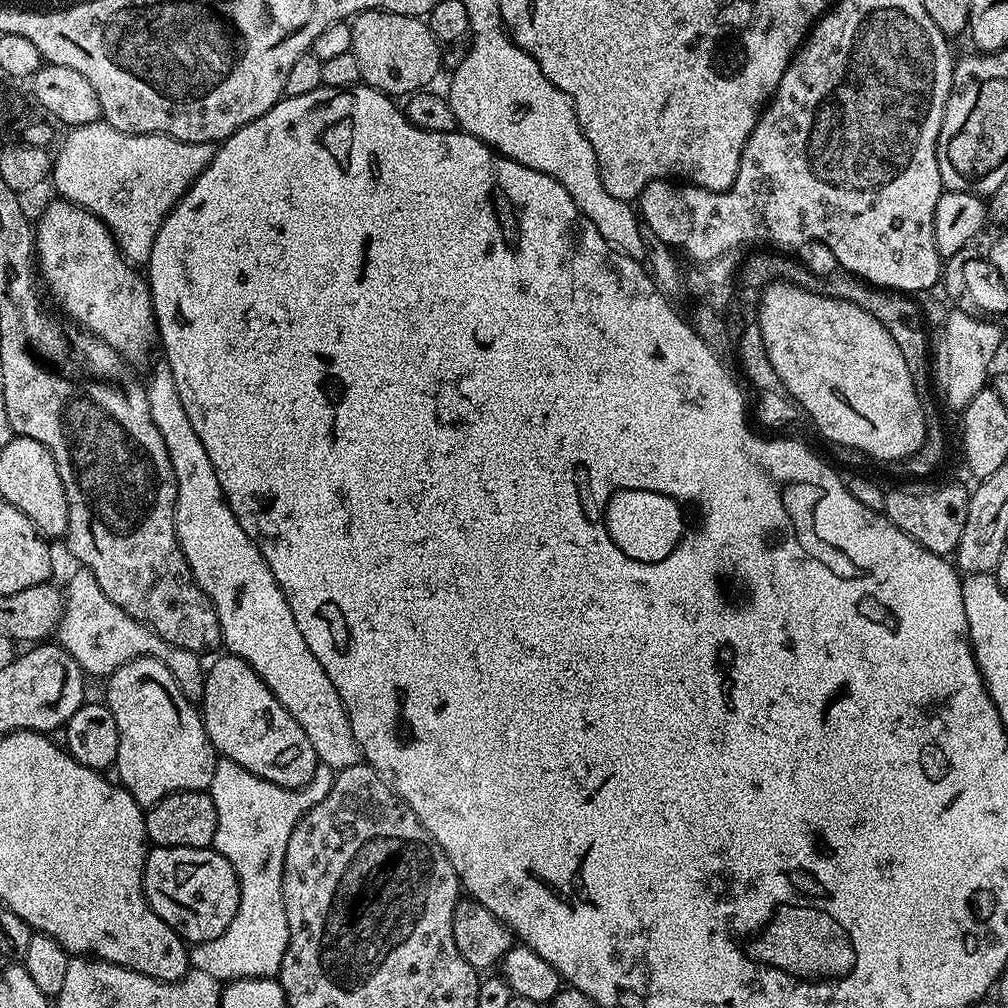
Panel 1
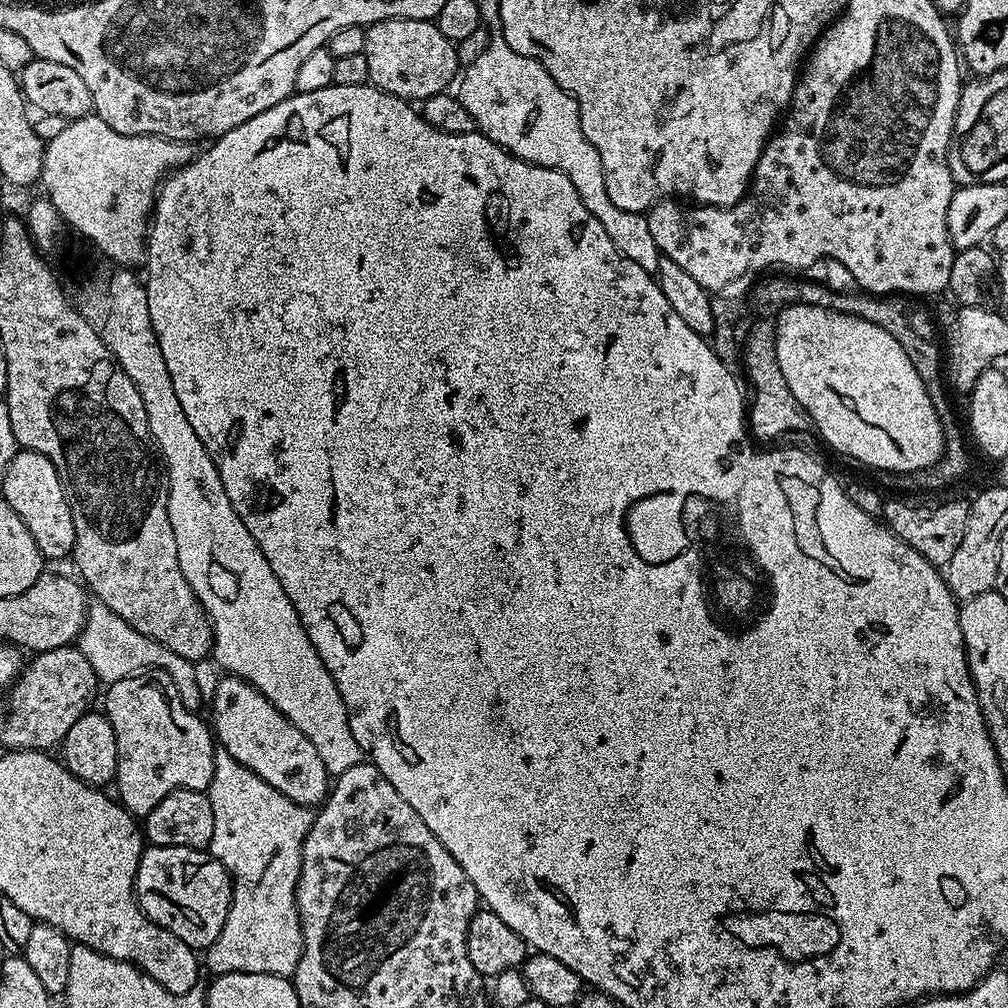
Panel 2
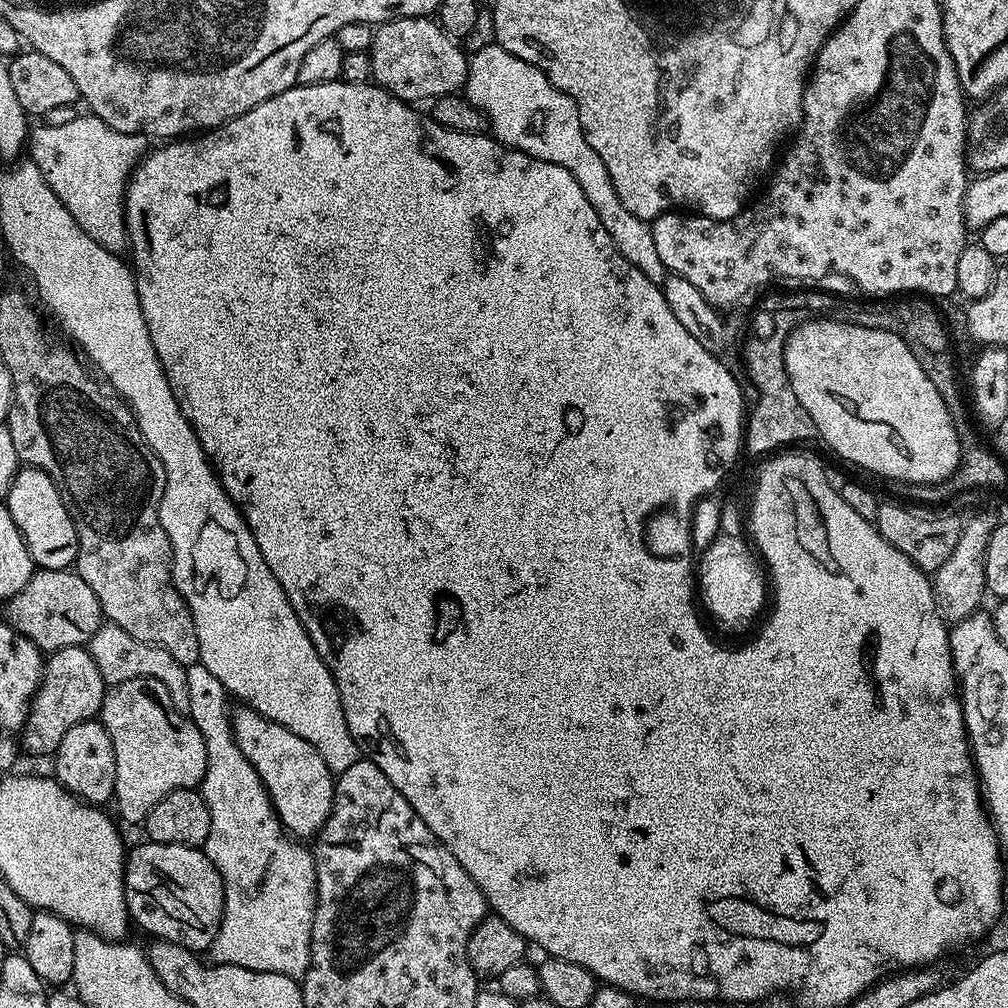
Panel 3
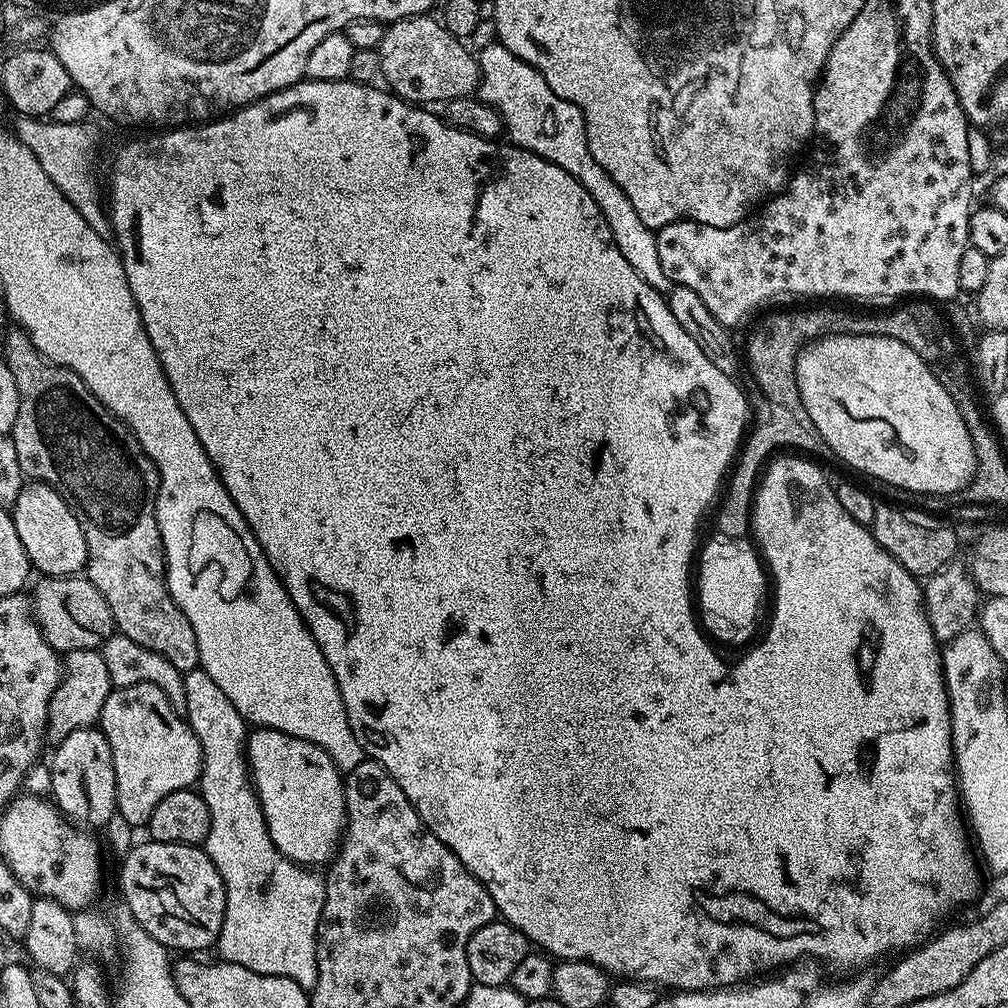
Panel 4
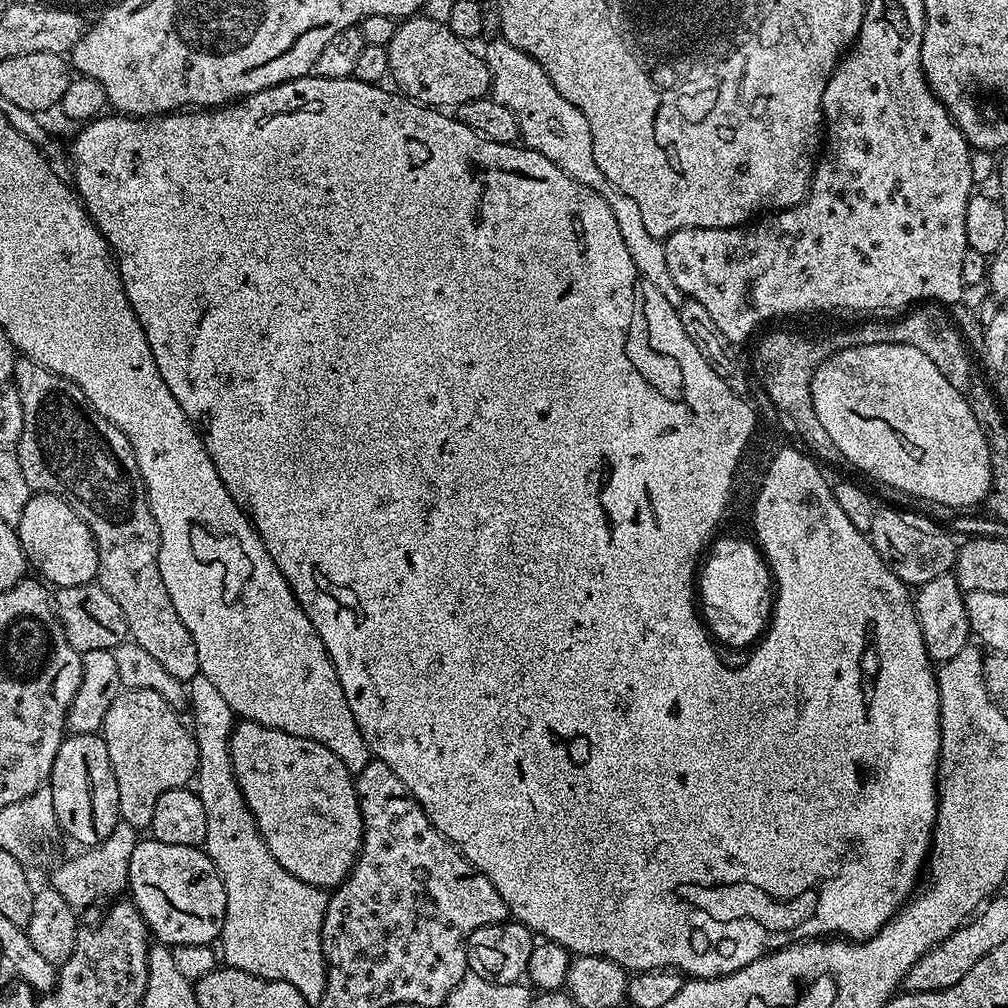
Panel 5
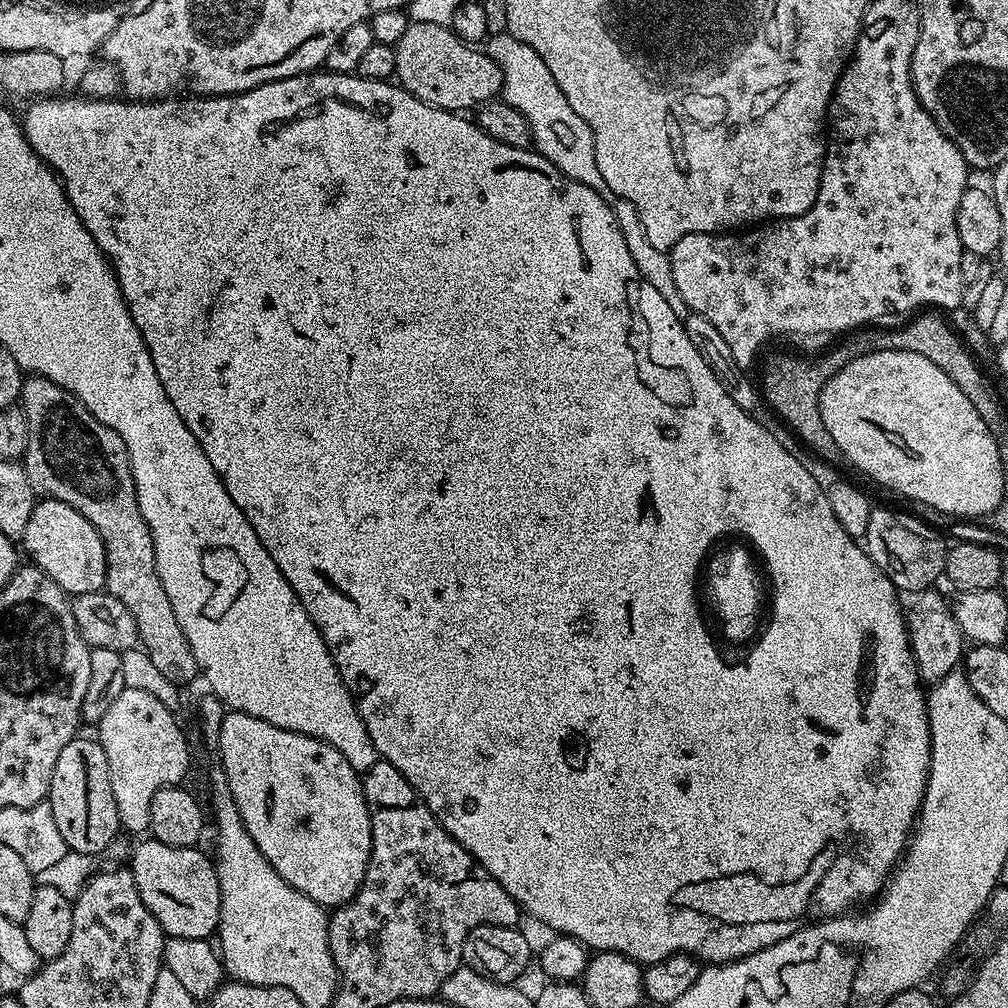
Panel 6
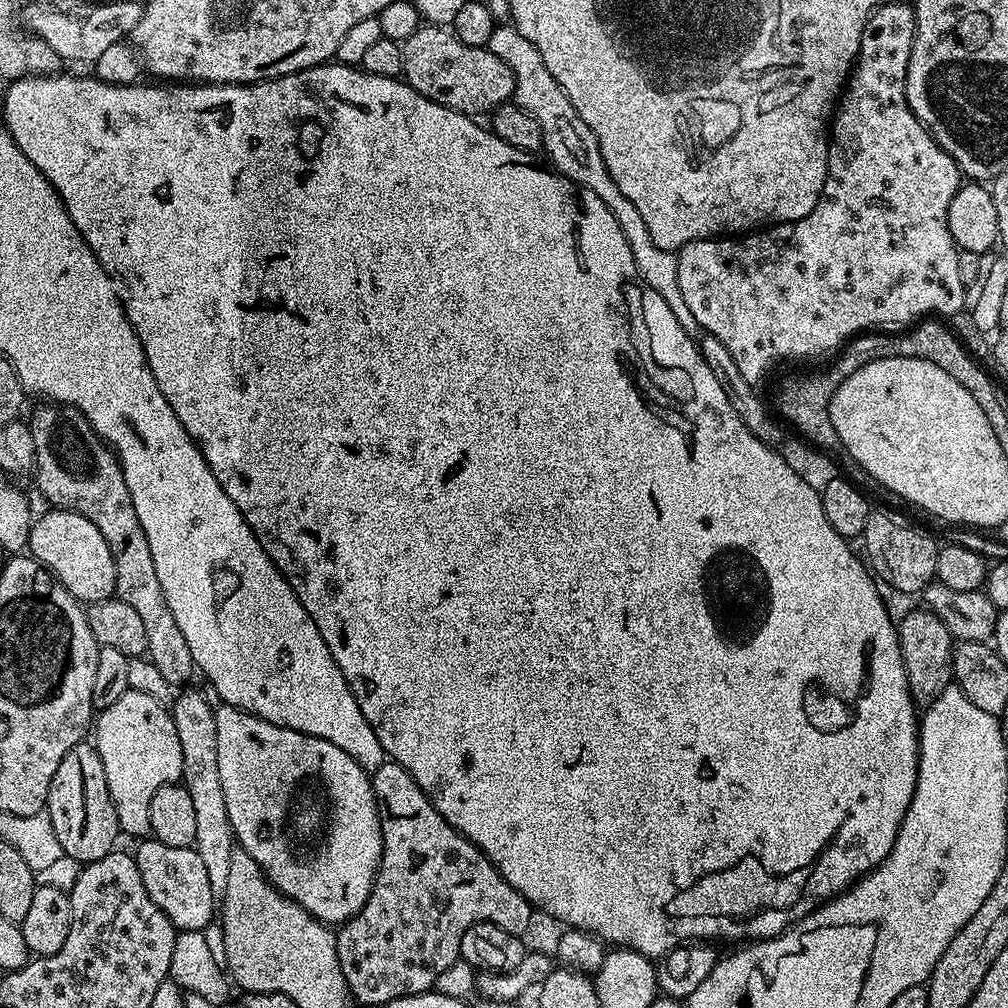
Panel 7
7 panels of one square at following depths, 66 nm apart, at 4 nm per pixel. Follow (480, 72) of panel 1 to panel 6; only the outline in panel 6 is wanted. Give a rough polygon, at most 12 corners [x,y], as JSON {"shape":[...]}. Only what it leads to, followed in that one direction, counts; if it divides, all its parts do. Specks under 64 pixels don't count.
{"shape":[[508,31],[486,51],[503,100],[530,122],[535,151],[611,206],[638,274],[689,315],[671,255],[606,186],[590,126],[546,62]]}

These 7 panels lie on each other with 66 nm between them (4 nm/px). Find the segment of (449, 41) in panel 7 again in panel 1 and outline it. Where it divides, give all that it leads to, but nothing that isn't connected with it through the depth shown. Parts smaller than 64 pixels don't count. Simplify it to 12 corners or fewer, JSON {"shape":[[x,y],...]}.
{"shape":[[351,17],[367,87],[404,98],[442,72],[421,17]]}

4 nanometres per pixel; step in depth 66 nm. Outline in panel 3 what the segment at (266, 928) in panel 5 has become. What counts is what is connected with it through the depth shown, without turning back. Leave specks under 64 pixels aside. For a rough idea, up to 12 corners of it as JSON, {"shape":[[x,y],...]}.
{"shape":[[187,665],[206,742],[202,845],[224,883],[213,965],[303,978],[315,855],[280,823],[232,733]]}

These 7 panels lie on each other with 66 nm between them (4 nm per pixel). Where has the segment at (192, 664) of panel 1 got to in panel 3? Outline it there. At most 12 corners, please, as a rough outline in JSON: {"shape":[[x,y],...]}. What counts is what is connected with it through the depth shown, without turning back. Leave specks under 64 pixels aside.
{"shape":[[111,622],[86,647],[105,685],[158,678],[190,710],[186,667]]}

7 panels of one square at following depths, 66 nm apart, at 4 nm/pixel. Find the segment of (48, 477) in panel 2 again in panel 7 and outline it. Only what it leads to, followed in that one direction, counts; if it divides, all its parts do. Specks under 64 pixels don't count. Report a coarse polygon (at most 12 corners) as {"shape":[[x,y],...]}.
{"shape":[[67,506],[32,521],[27,551],[81,605],[116,596],[110,546]]}

